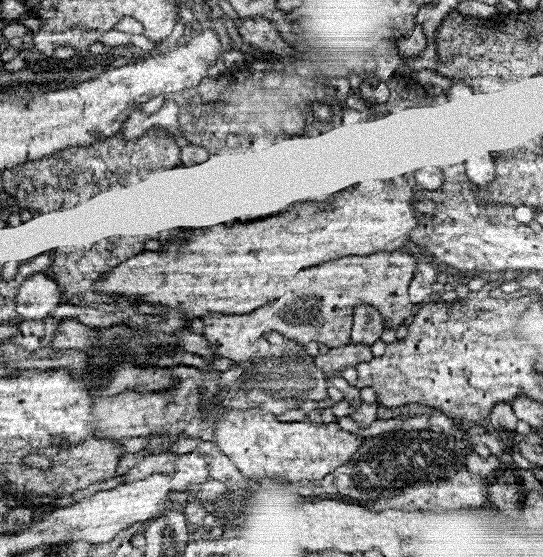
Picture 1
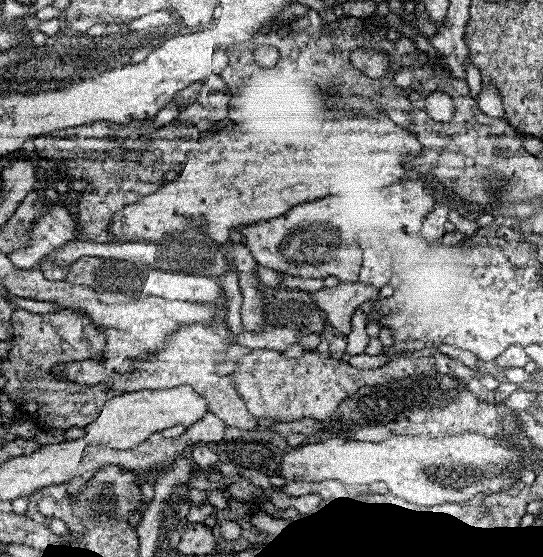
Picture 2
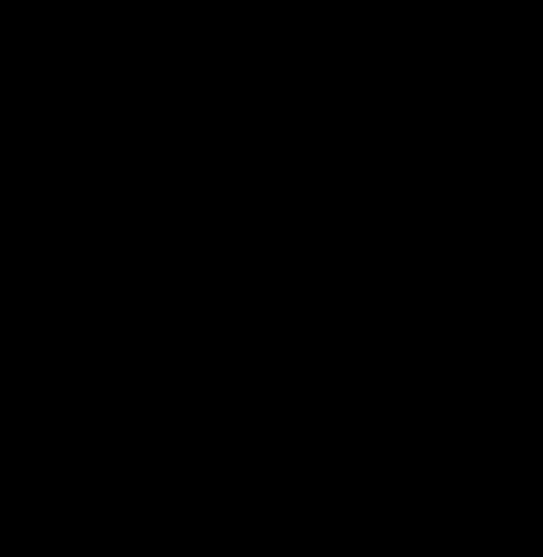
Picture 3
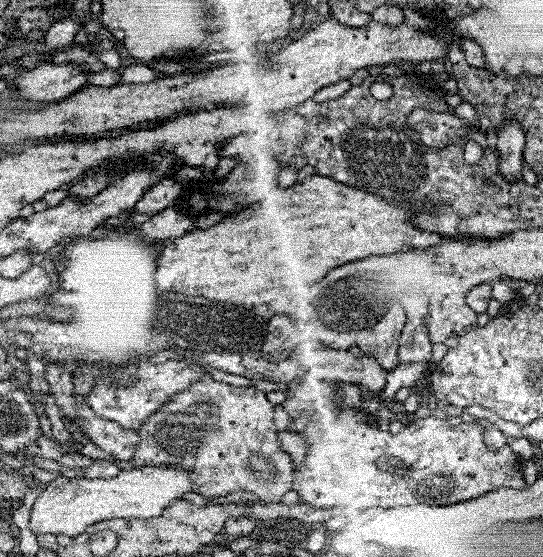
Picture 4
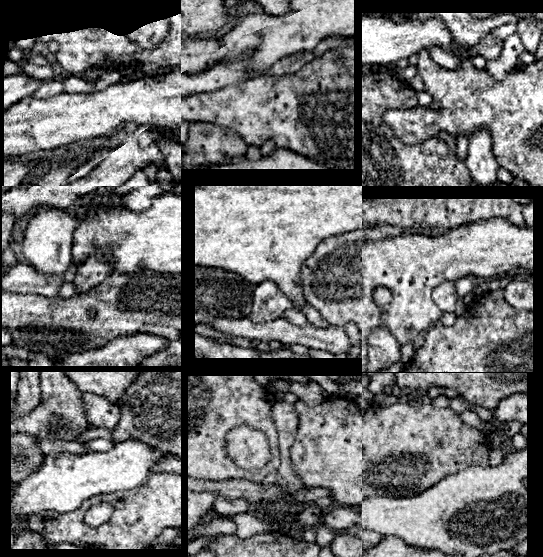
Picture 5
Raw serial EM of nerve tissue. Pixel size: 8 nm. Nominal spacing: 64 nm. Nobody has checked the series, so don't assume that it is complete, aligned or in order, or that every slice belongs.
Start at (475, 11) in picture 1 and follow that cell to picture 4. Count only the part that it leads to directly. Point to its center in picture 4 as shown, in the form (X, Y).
(531, 63)

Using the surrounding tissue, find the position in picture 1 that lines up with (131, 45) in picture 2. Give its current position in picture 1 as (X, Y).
(93, 64)

